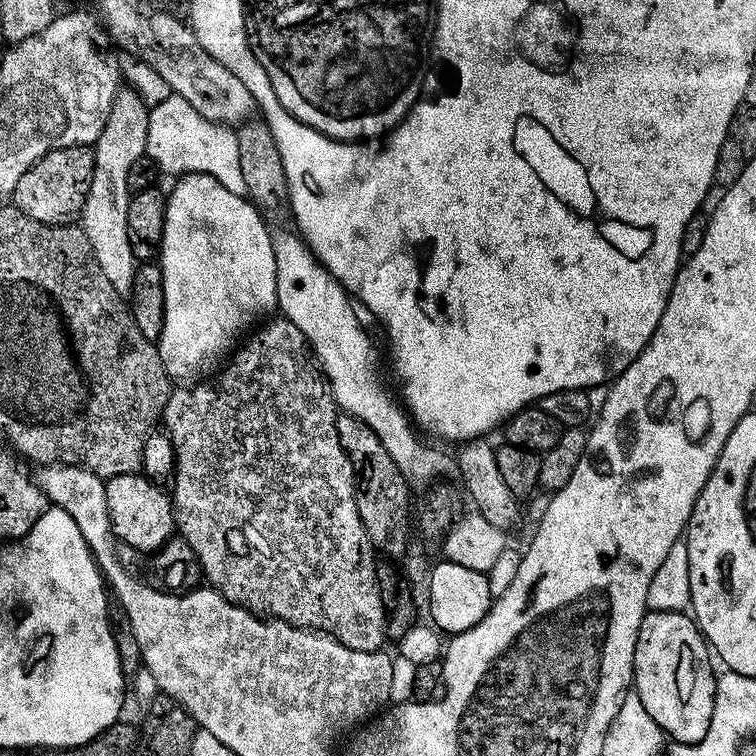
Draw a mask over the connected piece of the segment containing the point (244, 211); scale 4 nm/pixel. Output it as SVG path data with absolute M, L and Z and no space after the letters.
M208 171L189 172L179 177L173 184L176 185L173 186L172 193L169 191L166 196L164 206L164 229L162 230L162 242L160 243L158 253L158 263L162 270L162 290L164 291L164 321L162 322L162 334L158 341L158 347L160 357L162 358L162 366L168 371L169 377L176 379L177 376L177 378L180 379L177 381L188 382L193 378L207 377L204 375L206 375L212 367L215 369L217 365L237 347L241 337L243 337L257 321L267 317L269 315L269 313L267 314L268 311L273 311L273 309L276 308L276 267L274 266L272 232L270 228L264 225L262 218L264 216L262 215L261 209L253 204L250 199L234 194L230 190L226 190L226 186L222 186L222 182L218 182L218 178L211 176Z

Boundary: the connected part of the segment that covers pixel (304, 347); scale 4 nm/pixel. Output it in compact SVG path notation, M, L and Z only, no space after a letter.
M283 318L275 319L264 322L269 324L261 323L231 353L230 359L219 369L220 384L196 382L191 386L173 387L168 393L162 424L168 435L172 437L176 455L176 475L170 484L170 499L174 505L174 528L178 536L193 548L200 563L203 579L220 595L225 596L231 604L236 604L239 608L247 608L261 618L284 620L296 628L310 628L317 632L324 632L338 642L342 642L342 646L350 650L379 652L385 647L386 617L376 581L378 560L362 526L362 518L358 514L352 464L348 460L348 455L342 450L342 442L338 438L336 429L338 415L336 401L332 399L324 373L320 371L320 365L316 363L308 347L308 339L304 337L302 330L298 330L294 322Z

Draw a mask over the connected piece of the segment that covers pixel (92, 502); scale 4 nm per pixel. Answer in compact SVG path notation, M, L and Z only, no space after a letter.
M43 465L39 472L38 483L41 490L47 494L49 503L70 514L81 530L82 538L86 540L92 557L95 558L100 575L106 580L111 579L112 570L115 571L116 568L114 561L116 539L110 526L109 510L105 508L105 494L101 490L100 477L80 465Z

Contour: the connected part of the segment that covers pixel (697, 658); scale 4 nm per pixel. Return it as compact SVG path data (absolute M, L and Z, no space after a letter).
M687 611L645 612L642 626L638 630L638 642L634 646L634 690L642 706L646 706L646 714L650 714L654 722L658 722L665 737L677 744L697 744L699 740L706 738L706 730L710 730L710 718L718 687L718 676L715 671L712 673L711 663L713 661L710 659L708 642Z

